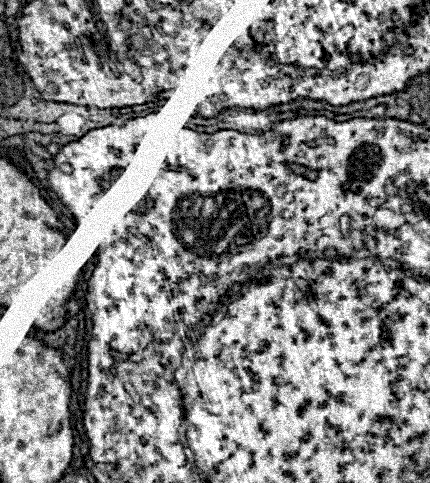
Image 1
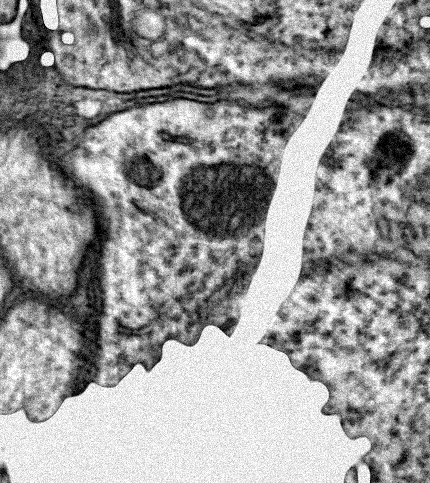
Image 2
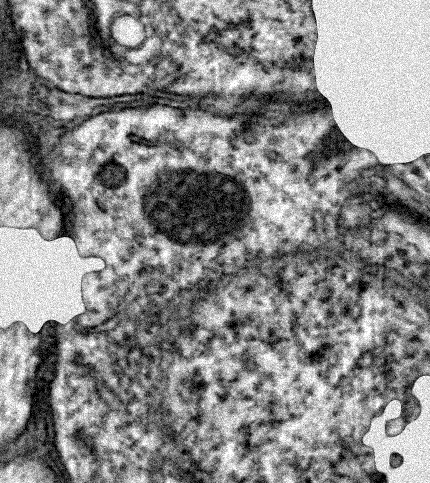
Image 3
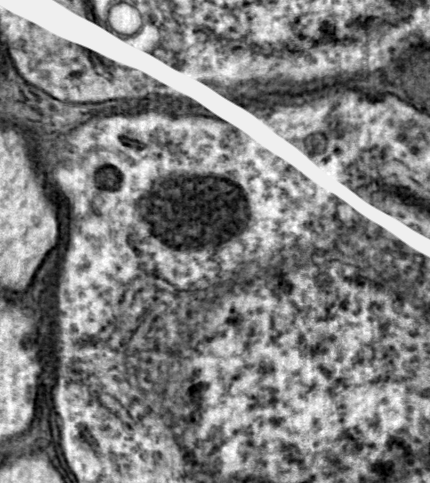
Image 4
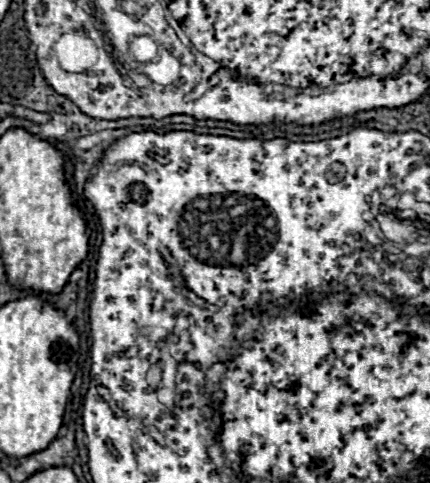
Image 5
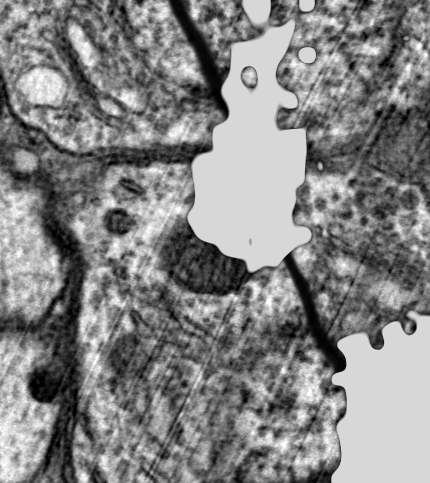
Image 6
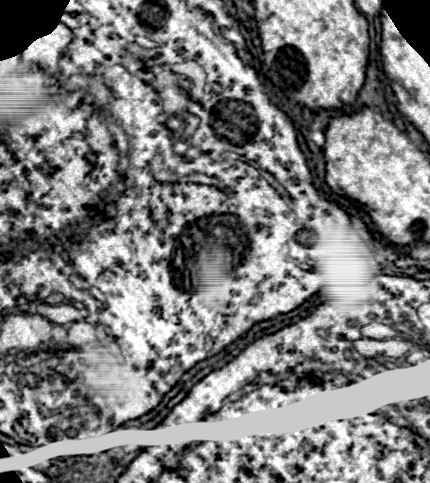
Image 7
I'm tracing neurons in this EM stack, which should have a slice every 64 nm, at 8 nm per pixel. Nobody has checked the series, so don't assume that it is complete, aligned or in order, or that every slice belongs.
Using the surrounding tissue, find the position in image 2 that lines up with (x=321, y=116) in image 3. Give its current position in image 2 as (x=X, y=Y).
(x=376, y=121)

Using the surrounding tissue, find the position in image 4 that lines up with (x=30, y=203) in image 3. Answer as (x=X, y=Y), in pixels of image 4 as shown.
(x=25, y=208)

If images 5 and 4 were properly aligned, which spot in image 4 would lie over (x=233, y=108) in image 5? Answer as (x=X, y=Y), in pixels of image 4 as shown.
(x=214, y=79)

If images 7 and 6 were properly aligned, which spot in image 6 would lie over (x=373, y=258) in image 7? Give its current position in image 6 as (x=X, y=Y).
(x=72, y=175)

